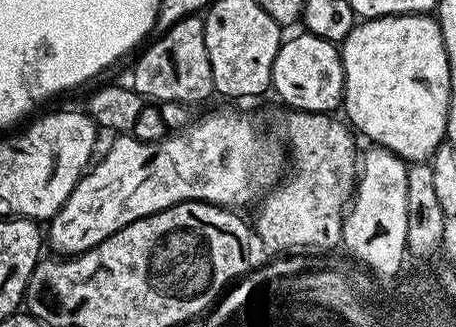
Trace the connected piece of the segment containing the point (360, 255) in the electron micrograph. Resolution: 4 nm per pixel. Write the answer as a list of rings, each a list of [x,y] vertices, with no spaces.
[[[374,145],[361,155],[359,178],[355,194],[343,220],[342,246],[362,266],[371,264],[386,271],[390,277],[400,274],[399,266],[407,249],[407,214],[405,213],[405,189],[408,164],[391,151]]]

